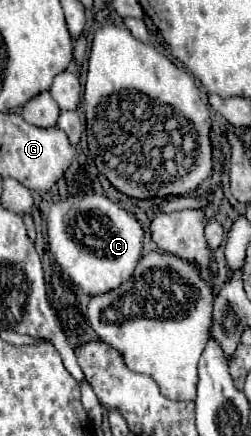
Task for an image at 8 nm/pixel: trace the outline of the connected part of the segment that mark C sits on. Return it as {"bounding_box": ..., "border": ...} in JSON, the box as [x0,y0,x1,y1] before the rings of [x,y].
{"bounding_box":[49,195,143,295],"border":[[[103,195],[59,201],[49,211],[49,251],[71,281],[89,295],[111,291],[133,275],[141,257],[141,241],[143,229],[137,219]]]}

